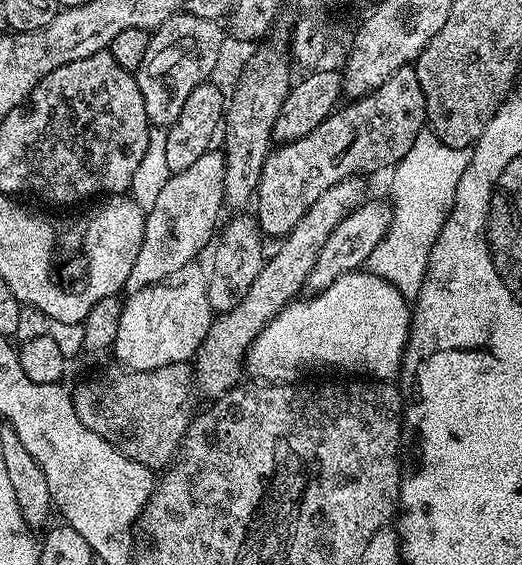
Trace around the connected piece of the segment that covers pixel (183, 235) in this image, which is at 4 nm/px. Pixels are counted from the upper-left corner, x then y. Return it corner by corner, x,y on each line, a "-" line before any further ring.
210,151
202,155
192,167
187,167
187,171
179,171
167,179
156,202
145,213
143,243
131,267
131,275
127,275
124,287
126,294
143,291
143,287
159,283
167,279
167,275
175,275
179,267
192,265
198,260
197,256
204,251
205,244
207,249
222,220
221,209
225,205
224,174
224,156
220,152

